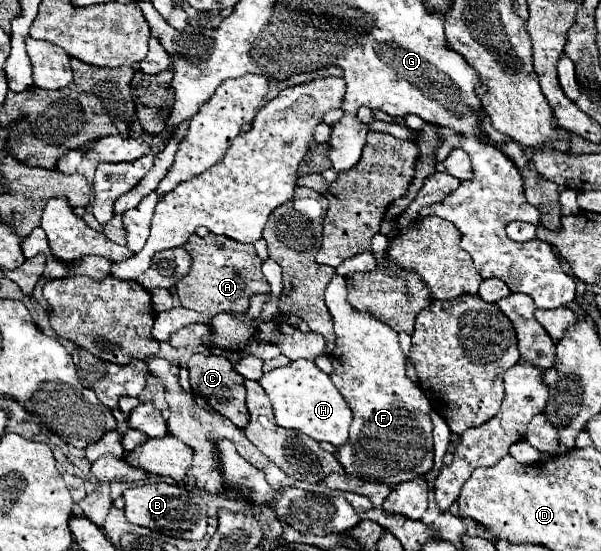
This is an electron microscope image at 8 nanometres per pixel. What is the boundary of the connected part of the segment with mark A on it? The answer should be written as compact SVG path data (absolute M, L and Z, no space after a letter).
M213 233L199 237L191 235L183 249L191 255L189 273L177 283L181 305L203 315L217 313L247 313L249 299L257 293L269 293L269 283L261 273L261 259L253 245L233 241L229 237L217 237Z

